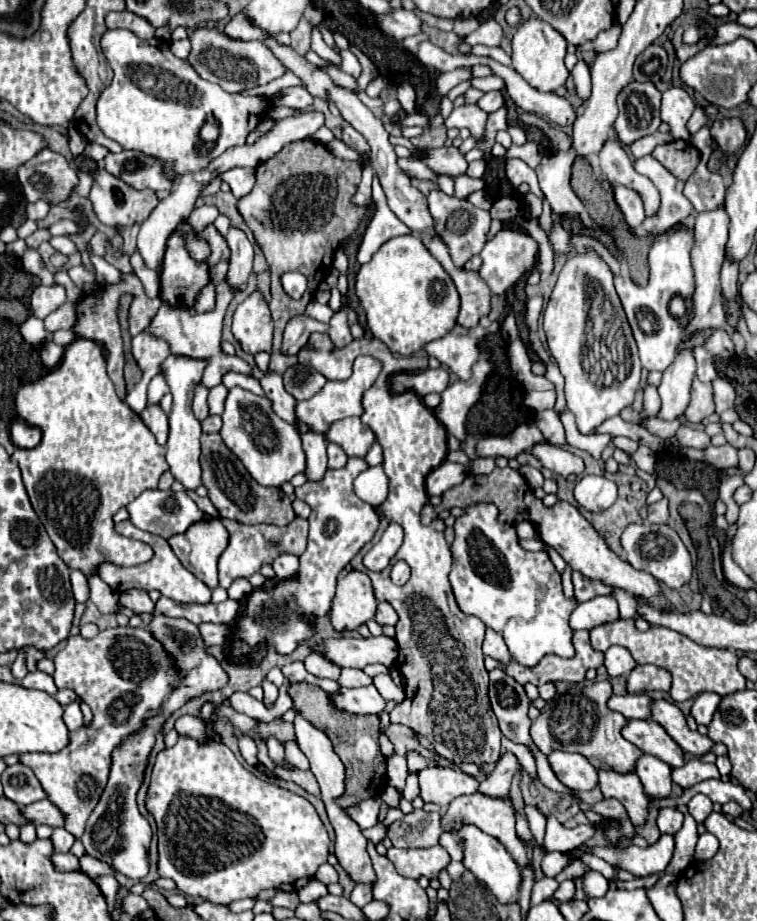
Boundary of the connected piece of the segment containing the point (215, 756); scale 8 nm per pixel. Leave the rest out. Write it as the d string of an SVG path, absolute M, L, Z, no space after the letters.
M180 737L172 749L158 753L146 805L158 825L158 873L174 879L178 889L192 899L202 897L228 905L238 899L258 897L262 889L298 891L328 861L330 839L316 809L304 797L258 779L222 743L198 745L192 737Z

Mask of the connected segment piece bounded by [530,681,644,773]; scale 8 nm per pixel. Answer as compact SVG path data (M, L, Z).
M610 681L584 683L582 687L572 687L564 695L556 695L546 703L536 721L532 721L530 735L534 743L540 747L544 755L548 751L570 751L584 755L596 769L612 769L616 773L632 773L636 761L644 755L636 745L622 737L622 727L626 725L626 717L610 711L606 701L612 695Z

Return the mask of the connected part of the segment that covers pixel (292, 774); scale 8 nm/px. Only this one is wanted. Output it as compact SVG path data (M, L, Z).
M276 767L276 769L274 769L274 775L286 779L286 781L294 781L296 785L300 785L302 789L306 789L308 793L312 793L312 795L316 795L316 797L320 795L320 787L318 787L318 783L316 783L316 777L314 777L310 771L300 771L300 769L296 769L296 771L286 771L286 769L282 769L282 767Z

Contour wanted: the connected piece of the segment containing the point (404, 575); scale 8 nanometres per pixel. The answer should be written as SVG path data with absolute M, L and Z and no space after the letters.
M405 561L397 562L391 570L391 579L393 583L404 585L410 578L410 568Z

